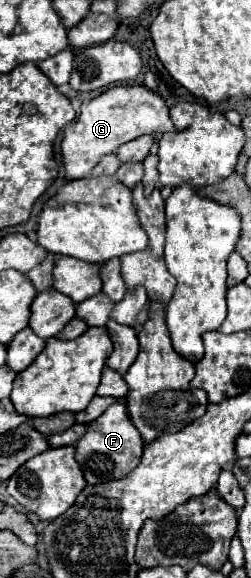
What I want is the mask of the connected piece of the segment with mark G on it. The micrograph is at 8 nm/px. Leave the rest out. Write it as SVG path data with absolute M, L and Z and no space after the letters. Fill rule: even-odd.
M137 84L113 86L97 98L83 102L79 118L65 128L65 138L61 142L65 172L71 178L85 178L101 162L103 156L115 154L121 144L131 142L143 134L155 136L165 132L175 132L175 126L169 118L169 108L159 92Z

